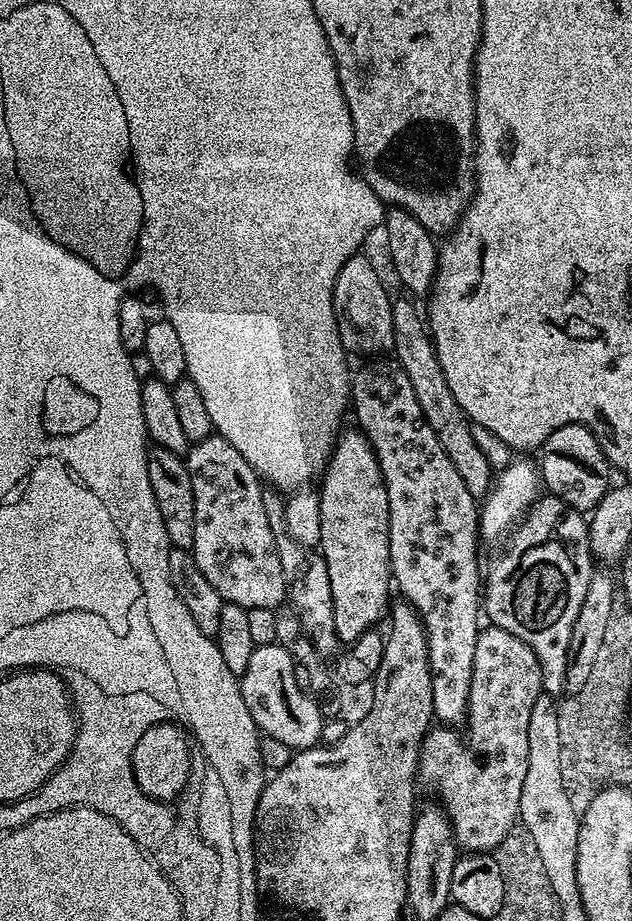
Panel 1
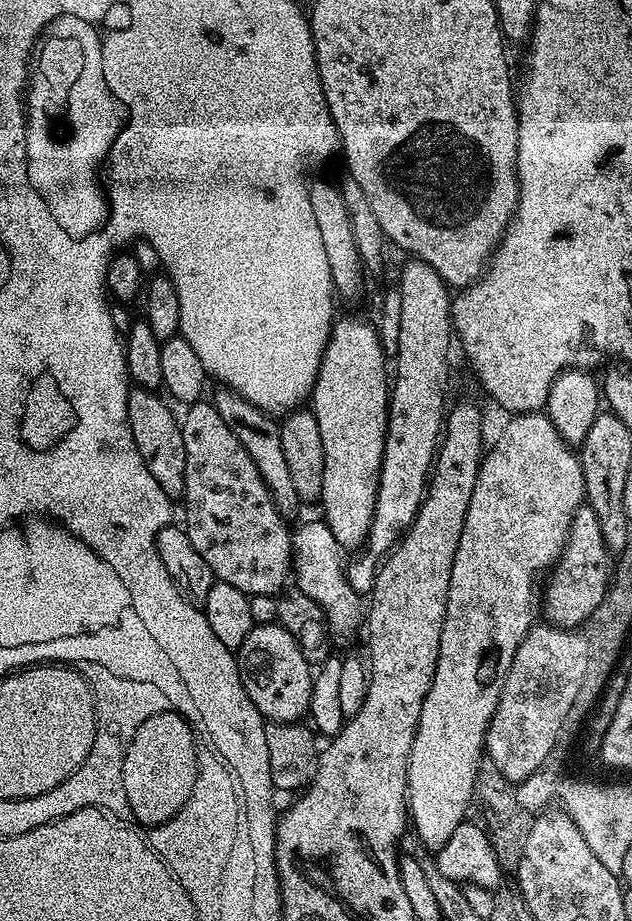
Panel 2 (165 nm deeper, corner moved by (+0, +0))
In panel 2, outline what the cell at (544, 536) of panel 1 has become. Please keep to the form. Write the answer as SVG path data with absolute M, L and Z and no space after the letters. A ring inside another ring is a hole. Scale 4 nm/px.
M587 506L576 509L572 519L572 531L568 533L568 541L560 552L560 559L556 561L551 569L552 581L548 589L542 592L542 616L547 623L557 628L577 628L584 619L602 602L605 592L610 583L610 553L606 542L602 538L602 526L598 526L598 518L594 510Z

